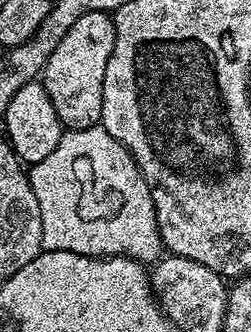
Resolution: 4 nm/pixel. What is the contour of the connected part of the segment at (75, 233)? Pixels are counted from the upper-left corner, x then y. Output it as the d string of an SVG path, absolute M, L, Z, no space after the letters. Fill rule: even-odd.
M102 125L64 132L57 148L53 148L45 160L30 167L29 177L33 196L37 196L37 204L41 208L43 250L77 252L90 258L122 256L144 264L156 263L164 253L147 181L141 176L130 152L113 140L113 136L109 136Z

